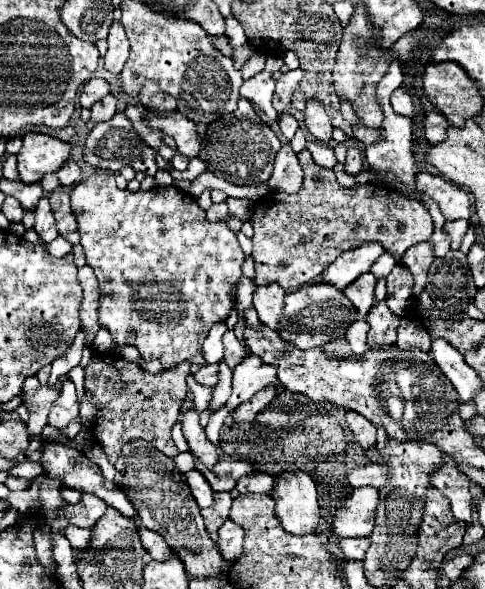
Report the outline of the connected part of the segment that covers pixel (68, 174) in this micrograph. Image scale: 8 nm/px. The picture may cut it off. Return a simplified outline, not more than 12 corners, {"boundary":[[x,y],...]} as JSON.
{"boundary":[[74,160],[56,172],[62,186],[72,186],[80,180],[80,166]]}

